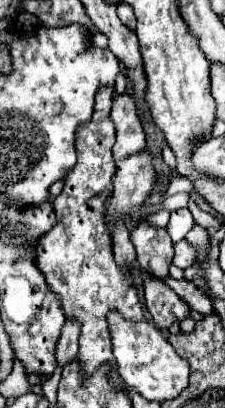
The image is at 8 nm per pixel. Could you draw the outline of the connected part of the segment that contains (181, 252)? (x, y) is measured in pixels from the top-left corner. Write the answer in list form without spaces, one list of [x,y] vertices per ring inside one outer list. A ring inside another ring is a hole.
[[[180,240],[178,244],[174,244],[174,258],[172,258],[172,264],[176,264],[178,268],[186,270],[192,260],[196,258],[196,248],[192,244],[188,244],[186,240]]]

